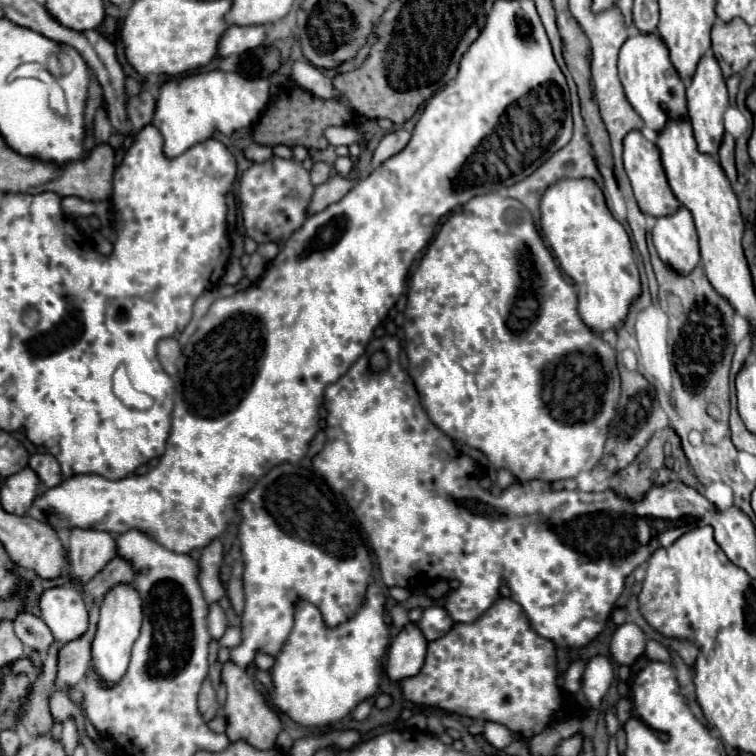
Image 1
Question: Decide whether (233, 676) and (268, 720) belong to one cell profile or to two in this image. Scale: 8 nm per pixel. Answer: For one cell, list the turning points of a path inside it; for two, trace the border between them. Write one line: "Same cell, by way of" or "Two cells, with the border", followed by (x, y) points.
Same cell, by way of (238, 686), (257, 709)

